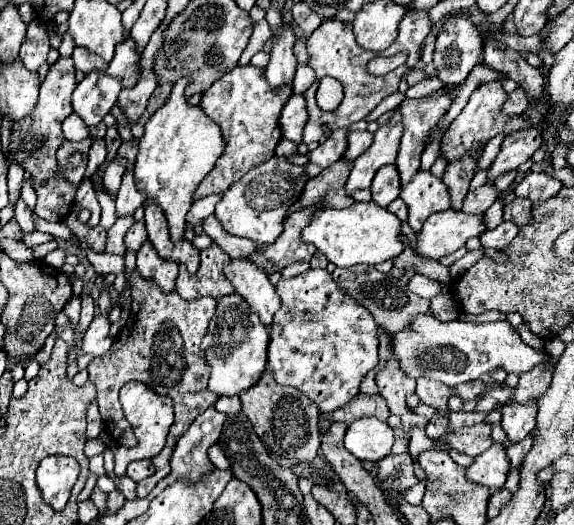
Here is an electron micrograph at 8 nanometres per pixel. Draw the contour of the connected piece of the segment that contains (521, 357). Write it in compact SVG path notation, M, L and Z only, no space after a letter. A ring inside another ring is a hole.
M421 313L413 317L409 327L393 333L393 353L397 355L401 369L409 379L437 379L449 387L479 379L495 367L503 367L507 373L521 373L549 361L549 355L543 355L539 349L525 345L521 337L511 331L507 321L479 325L465 321L443 323L433 313Z

